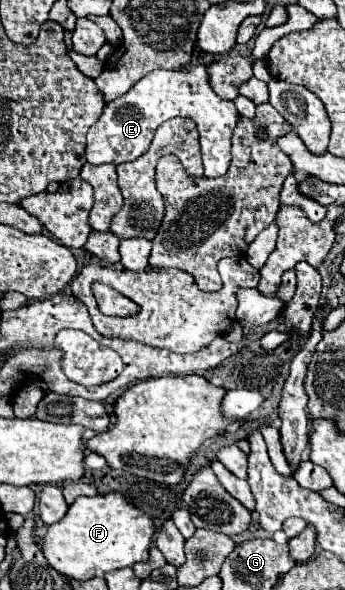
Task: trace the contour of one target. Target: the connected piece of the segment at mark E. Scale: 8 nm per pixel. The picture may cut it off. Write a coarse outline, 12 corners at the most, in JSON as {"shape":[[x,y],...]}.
{"shape":[[209,64],[153,70],[105,104],[93,165],[123,164],[175,116],[197,124],[204,176],[231,162],[237,108]]}

